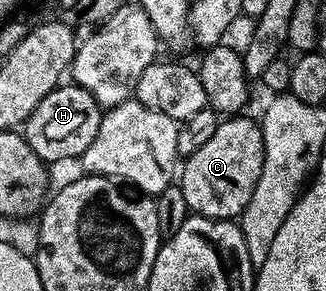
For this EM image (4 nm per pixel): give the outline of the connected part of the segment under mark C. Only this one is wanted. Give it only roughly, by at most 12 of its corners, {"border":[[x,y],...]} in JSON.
{"border":[[226,116],[185,155],[199,218],[237,219],[264,168],[261,125]]}

